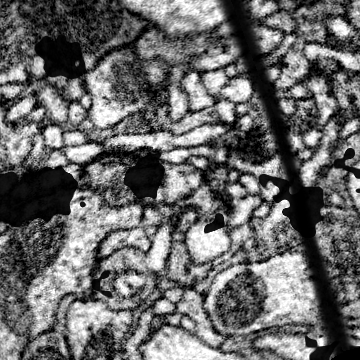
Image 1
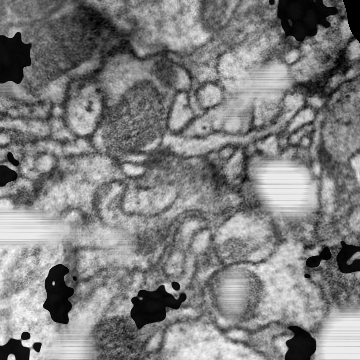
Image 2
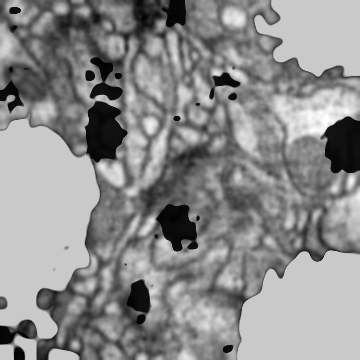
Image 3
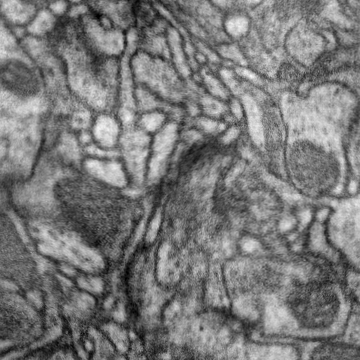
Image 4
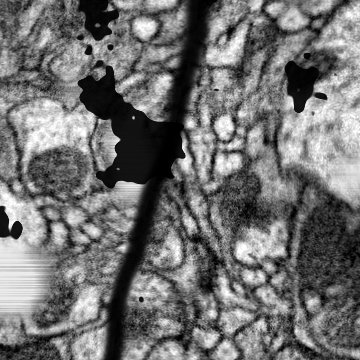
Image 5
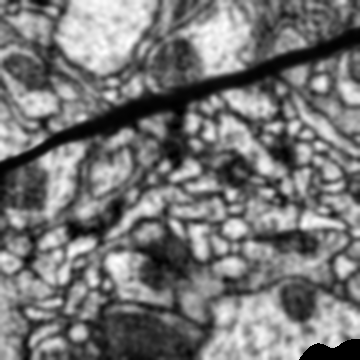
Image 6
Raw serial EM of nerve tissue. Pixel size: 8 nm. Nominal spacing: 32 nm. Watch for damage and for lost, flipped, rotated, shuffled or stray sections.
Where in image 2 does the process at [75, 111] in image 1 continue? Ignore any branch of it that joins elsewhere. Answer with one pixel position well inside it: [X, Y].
[59, 133]

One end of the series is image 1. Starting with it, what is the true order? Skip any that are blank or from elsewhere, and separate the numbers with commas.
1, 6, 5, 4, 3, 2

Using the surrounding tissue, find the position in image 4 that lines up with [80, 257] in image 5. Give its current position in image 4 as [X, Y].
[294, 258]

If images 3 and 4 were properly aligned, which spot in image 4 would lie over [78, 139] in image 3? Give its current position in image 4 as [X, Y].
[69, 135]

